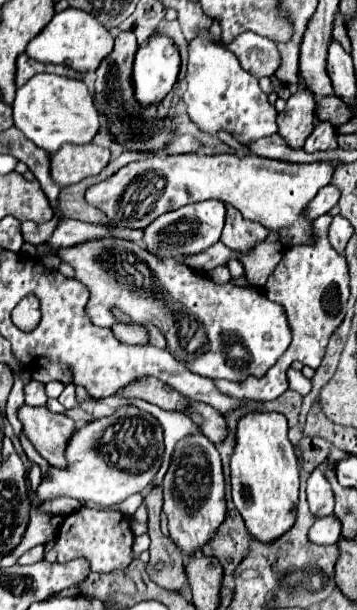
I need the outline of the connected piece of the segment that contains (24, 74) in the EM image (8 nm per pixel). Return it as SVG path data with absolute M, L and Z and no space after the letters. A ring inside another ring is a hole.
M21 54L17 58L17 88L23 86L31 76L39 74L39 72L51 72L51 74L59 74L59 76L69 76L69 78L85 78L85 74L81 72L75 72L67 66L55 66L55 64L43 64L43 62L37 62L37 60L31 60L27 54Z

